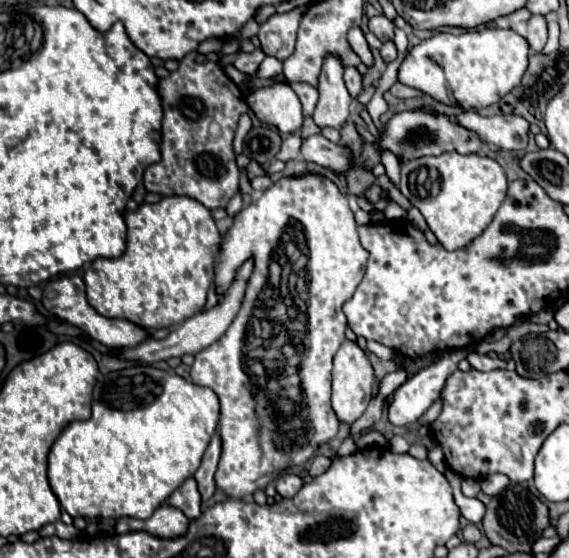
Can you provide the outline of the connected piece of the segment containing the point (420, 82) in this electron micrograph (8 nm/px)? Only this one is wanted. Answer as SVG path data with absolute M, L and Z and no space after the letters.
M483 28L459 36L441 32L409 50L399 68L399 82L429 94L441 104L477 110L495 104L521 82L527 70L527 56L527 40L511 28Z

